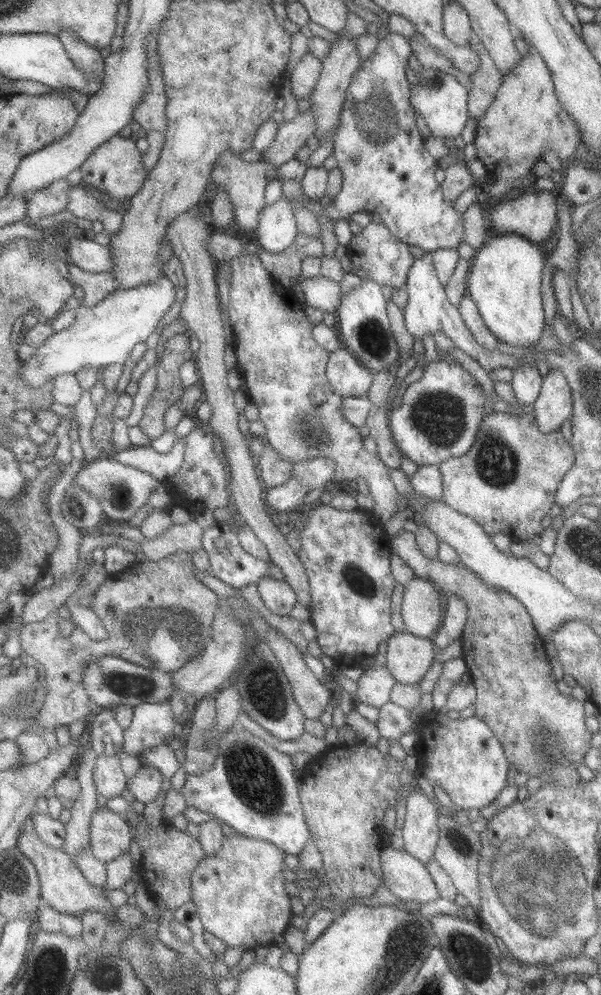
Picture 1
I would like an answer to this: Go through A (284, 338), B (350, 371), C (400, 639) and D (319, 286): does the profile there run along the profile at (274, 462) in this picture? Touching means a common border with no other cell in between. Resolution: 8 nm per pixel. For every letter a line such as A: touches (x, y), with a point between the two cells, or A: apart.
A: touches (278, 452)
B: apart
C: apart
D: apart

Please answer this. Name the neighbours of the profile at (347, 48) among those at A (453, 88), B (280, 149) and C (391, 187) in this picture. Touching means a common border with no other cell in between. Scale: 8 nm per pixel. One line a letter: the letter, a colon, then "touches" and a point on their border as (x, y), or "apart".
A: apart
B: touches (317, 120)
C: touches (345, 94)

